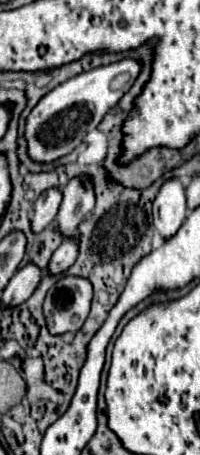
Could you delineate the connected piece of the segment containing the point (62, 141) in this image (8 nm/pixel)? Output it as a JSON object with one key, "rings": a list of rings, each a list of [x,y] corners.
{"rings":[[[122,59],[118,63],[80,73],[48,91],[26,117],[24,139],[28,145],[28,157],[36,163],[52,163],[72,153],[84,141],[86,133],[96,129],[102,117],[120,101],[120,91],[110,89],[112,79],[120,73],[128,73],[130,81],[134,81],[140,69],[142,67],[138,61]]]}

